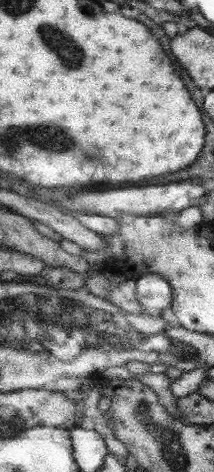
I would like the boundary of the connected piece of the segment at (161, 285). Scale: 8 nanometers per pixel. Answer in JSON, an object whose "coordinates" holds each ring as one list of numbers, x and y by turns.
{"coordinates":[[158,273,140,276,136,279,136,299,148,313,158,314,162,309,171,307,174,301,174,292,171,283]]}

